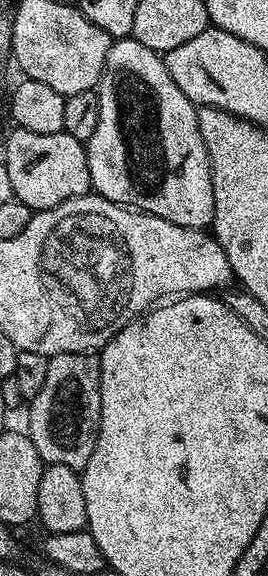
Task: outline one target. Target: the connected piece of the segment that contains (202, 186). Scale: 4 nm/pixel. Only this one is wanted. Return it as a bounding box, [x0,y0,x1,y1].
[86,36,214,230]

